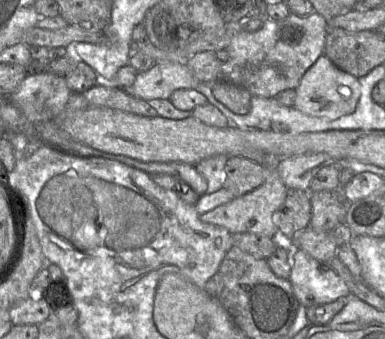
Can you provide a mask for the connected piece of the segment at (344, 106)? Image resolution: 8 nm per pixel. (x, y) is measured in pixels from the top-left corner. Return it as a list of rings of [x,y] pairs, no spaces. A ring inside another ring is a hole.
[[[322,55],[306,71],[296,88],[294,107],[304,114],[327,120],[336,120],[352,114],[361,96],[358,78],[339,69],[325,55]]]

